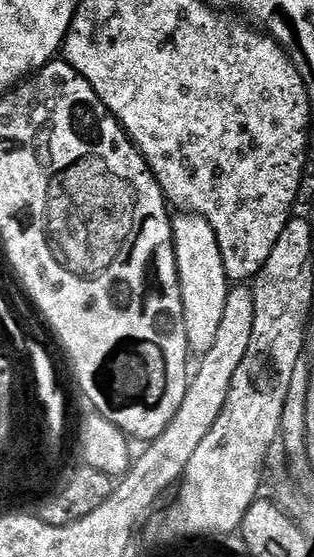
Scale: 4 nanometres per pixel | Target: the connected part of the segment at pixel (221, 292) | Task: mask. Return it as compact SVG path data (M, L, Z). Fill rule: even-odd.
M183 211L178 216L171 223L171 238L175 244L175 266L179 272L188 347L191 351L206 351L213 347L217 327L221 324L229 278L213 227L209 227L207 220L196 213Z

